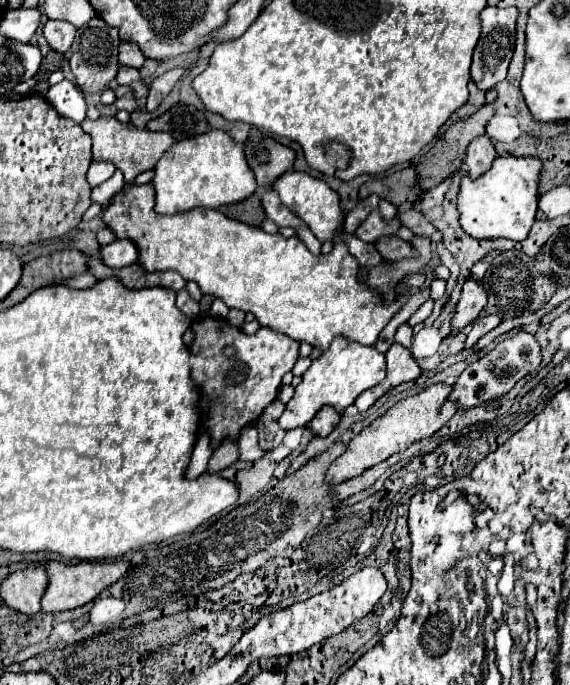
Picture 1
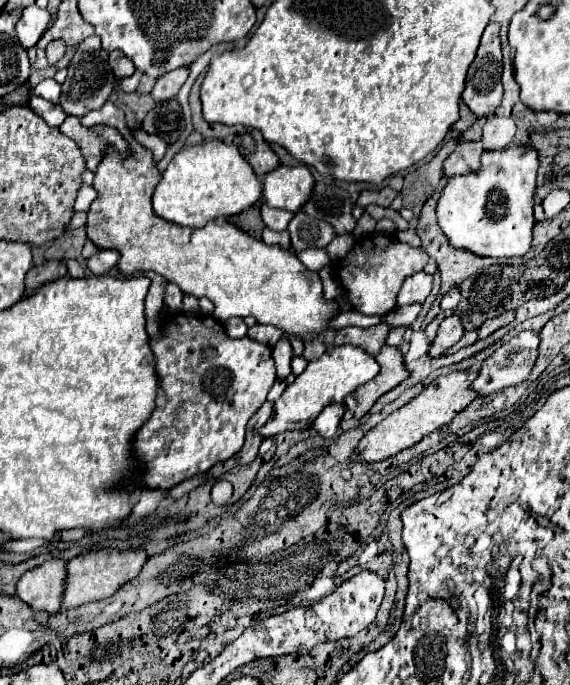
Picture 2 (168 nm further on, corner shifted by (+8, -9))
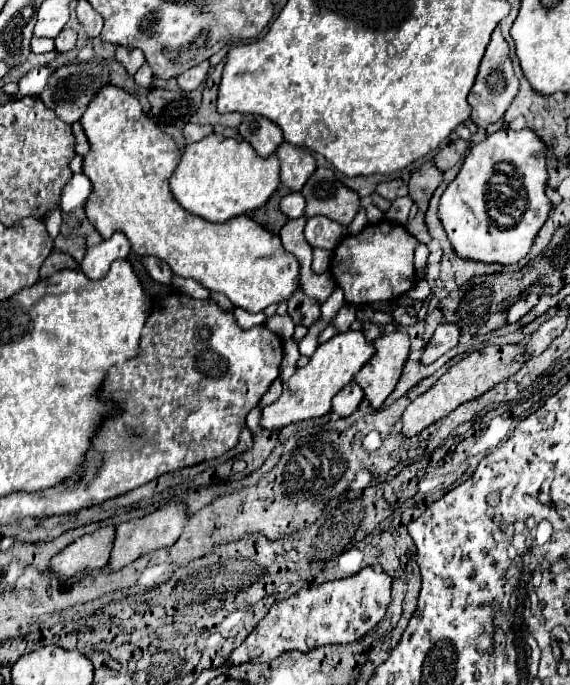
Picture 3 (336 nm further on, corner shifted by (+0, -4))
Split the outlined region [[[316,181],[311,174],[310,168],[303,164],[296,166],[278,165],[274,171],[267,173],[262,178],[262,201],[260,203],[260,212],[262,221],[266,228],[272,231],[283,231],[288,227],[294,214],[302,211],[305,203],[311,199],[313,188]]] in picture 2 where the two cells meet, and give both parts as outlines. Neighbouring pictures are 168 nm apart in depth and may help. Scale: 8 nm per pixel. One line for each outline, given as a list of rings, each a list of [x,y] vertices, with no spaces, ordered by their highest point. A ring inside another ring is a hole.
[[[280,164],[262,178],[262,201],[267,202],[272,209],[297,214],[311,199],[315,184],[307,166],[297,164],[287,167]]]
[[[264,201],[260,203],[260,212],[266,228],[278,232],[286,230],[288,223],[291,222],[291,218],[294,216],[294,214],[288,211],[272,209],[272,207],[269,207],[267,202]]]

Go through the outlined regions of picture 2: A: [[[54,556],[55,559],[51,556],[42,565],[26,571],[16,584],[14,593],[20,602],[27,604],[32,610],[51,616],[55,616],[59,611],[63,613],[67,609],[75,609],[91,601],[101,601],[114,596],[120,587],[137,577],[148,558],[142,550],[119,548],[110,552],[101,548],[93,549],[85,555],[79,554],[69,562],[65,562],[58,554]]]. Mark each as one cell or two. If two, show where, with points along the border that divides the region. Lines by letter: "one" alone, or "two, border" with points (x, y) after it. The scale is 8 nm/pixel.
A: two, border (66, 562), (64, 578), (62, 580), (62, 593), (59, 600), (60, 610)

